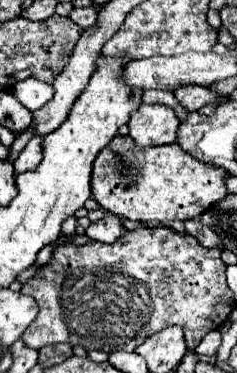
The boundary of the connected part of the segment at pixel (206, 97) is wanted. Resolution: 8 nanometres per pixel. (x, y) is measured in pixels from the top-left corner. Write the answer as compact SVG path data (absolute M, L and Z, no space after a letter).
M204 86L178 88L178 90L174 90L174 96L176 96L176 100L180 102L180 106L182 106L184 110L188 110L188 112L196 112L196 110L200 110L204 104L212 104L212 102L218 98L218 94L210 92L210 90L204 88Z

